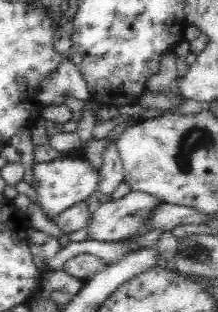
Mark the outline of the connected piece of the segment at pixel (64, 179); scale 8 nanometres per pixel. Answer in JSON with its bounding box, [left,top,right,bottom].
[31,151,100,217]

